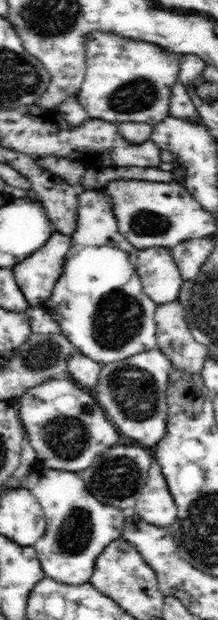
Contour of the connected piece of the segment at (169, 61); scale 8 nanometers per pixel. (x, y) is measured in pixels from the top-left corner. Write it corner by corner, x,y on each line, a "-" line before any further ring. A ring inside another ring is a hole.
91,31
85,38
86,76
77,98
90,119
156,125
169,116
172,89
180,78
180,55
152,41

